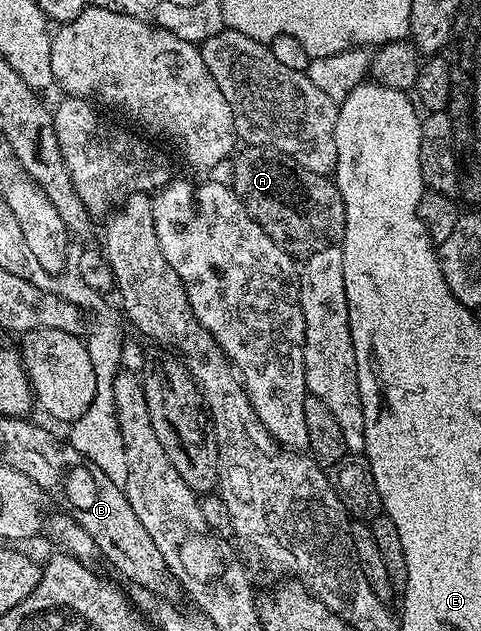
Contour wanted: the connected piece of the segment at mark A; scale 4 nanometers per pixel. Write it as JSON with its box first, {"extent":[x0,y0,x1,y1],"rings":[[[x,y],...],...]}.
{"extent":[230,145,346,260],"rings":[[[245,145],[243,149],[235,155],[237,158],[232,166],[230,185],[232,191],[238,196],[238,200],[246,208],[246,212],[250,212],[250,216],[259,224],[262,232],[266,232],[266,236],[274,240],[274,244],[278,244],[293,258],[303,260],[314,252],[322,252],[322,248],[337,245],[344,239],[346,224],[344,205],[336,183],[331,177],[310,172],[305,166],[297,164],[294,159],[270,149],[269,146]]]}

